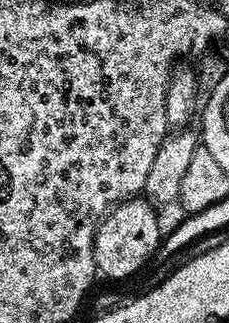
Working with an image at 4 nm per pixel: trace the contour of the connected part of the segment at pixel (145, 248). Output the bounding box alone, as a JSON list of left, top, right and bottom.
[95,196,159,278]

